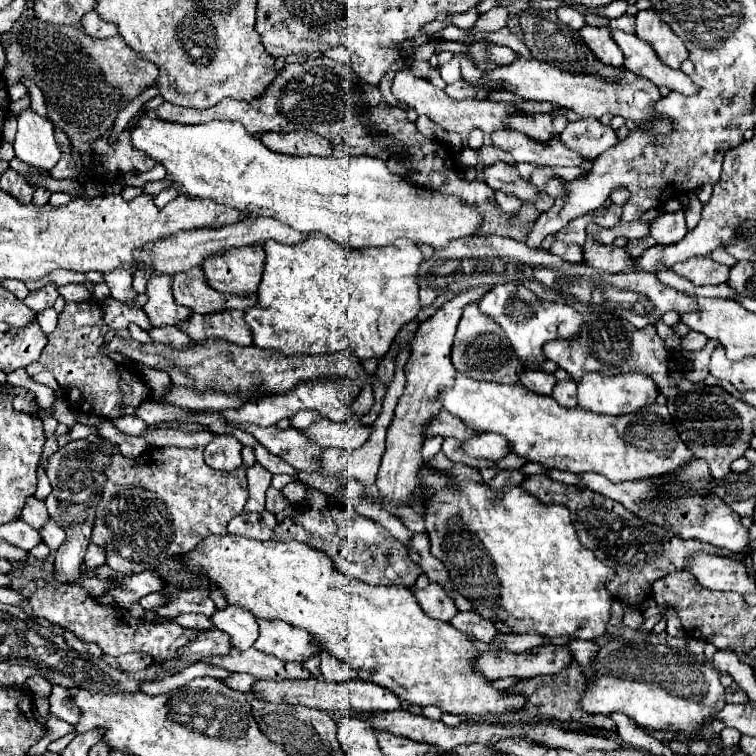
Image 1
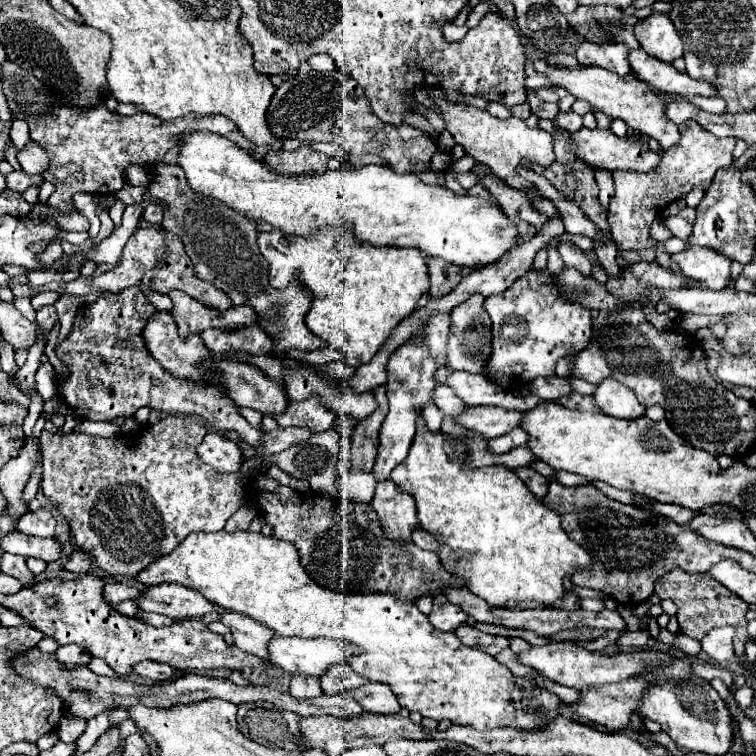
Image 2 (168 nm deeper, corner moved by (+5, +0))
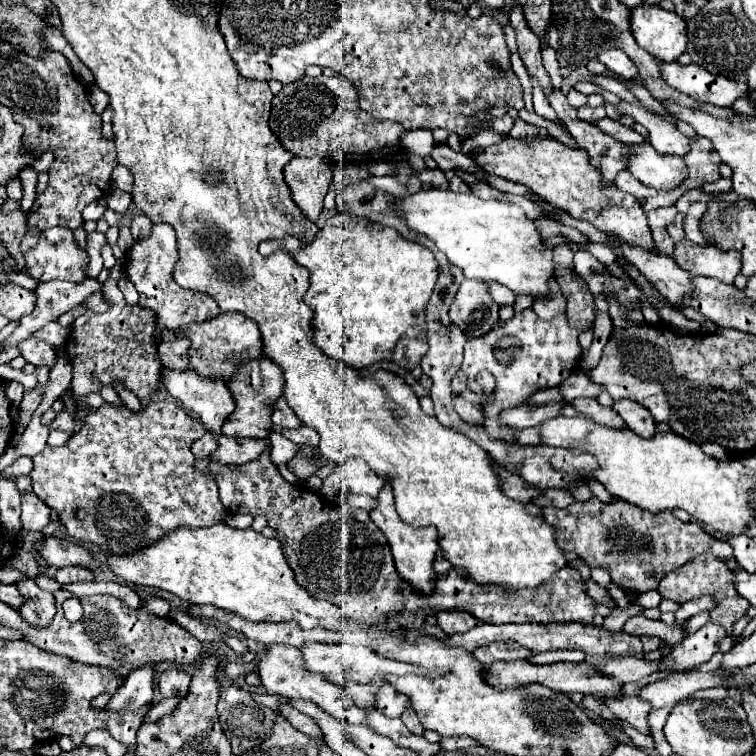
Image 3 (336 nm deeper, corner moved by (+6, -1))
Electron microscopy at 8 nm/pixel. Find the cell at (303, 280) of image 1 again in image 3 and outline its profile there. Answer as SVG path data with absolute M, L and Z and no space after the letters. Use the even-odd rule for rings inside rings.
M350 213L330 217L306 247L296 237L260 245L262 255L276 249L286 249L312 271L312 285L304 302L316 313L314 341L324 353L346 361L354 369L380 361L396 363L406 371L420 365L420 359L428 353L426 305L438 279L438 261L430 249L404 239L392 227Z

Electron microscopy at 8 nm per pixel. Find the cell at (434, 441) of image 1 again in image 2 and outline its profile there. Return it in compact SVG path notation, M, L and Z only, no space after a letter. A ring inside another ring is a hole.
M429 402L425 408L423 408L423 418L425 418L425 424L431 432L439 432L441 428L441 422L443 422L443 412L433 404Z

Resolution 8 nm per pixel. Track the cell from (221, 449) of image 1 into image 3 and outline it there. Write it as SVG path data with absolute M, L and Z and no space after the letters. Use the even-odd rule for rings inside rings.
M206 433L206 435L200 437L198 441L194 441L194 445L192 445L192 455L194 455L196 459L208 461L208 455L216 451L216 445L218 445L216 437L212 437L210 433Z

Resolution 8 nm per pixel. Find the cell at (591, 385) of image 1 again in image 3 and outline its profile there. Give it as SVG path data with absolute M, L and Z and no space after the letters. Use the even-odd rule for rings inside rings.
M622 399L622 401L616 401L612 409L626 421L628 429L632 429L634 433L638 433L644 439L654 437L656 421L654 421L652 413L648 409L644 409L642 405L638 405L632 399Z

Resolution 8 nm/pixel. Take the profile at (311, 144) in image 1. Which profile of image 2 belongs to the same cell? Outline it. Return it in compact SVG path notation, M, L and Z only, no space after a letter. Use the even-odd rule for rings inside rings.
M299 146L297 150L277 150L265 156L265 162L281 172L281 174L305 174L305 172L321 172L327 168L327 156L315 152L309 146Z

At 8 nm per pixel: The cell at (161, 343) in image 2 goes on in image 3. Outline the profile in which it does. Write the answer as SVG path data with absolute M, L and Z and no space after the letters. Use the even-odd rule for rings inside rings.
M164 369L162 381L164 381L168 393L174 399L178 399L184 409L192 411L202 421L206 431L210 431L212 435L220 435L220 429L222 429L224 421L234 411L232 393L228 391L228 387L222 381L208 381L204 377L198 377L196 371L170 371L170 369Z

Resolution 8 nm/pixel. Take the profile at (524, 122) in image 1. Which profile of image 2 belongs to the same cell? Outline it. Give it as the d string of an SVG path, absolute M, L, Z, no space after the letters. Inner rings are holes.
M559 112L557 118L555 118L555 124L561 128L561 130L567 130L567 132L577 132L583 124L581 116L575 114L575 112Z

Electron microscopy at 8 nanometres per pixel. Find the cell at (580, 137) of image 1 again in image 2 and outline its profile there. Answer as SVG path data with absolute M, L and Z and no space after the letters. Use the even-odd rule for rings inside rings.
M579 128L571 136L571 150L575 158L583 160L591 168L603 168L603 170L635 170L635 172L649 172L659 164L659 154L651 152L643 138L619 138L611 130L599 130L599 128Z

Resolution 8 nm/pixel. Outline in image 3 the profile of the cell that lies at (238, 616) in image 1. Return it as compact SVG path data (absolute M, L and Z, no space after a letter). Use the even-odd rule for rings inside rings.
M270 645L266 649L266 655L260 659L258 665L258 675L262 677L262 683L266 687L266 693L276 693L276 695L284 695L288 699L304 699L304 701L312 701L314 705L318 705L322 711L326 711L328 715L332 715L334 719L338 719L340 723L366 723L366 711L356 707L356 703L352 701L350 693L346 691L344 685L336 685L330 683L328 679L320 677L320 673L312 673L308 669L304 669L304 661L302 661L302 653L296 647L286 647L286 645Z

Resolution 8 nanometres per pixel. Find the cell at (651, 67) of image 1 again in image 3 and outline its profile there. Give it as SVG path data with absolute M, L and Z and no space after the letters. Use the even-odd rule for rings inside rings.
M664 63L662 65L664 81L680 93L696 97L700 103L712 103L718 107L732 107L732 103L740 97L748 97L748 85L742 81L728 79L724 75L708 73L708 69L690 63Z

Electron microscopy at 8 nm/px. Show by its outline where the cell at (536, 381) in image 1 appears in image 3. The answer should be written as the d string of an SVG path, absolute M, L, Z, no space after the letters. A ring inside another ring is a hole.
M576 371L572 373L562 385L560 385L560 391L564 395L566 401L574 401L574 399L580 399L580 397L588 397L588 399L596 399L598 397L598 387L588 375L584 375L582 371Z

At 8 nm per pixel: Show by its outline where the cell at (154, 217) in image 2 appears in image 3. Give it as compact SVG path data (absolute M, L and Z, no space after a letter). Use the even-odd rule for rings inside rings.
M138 215L138 217L134 217L130 229L132 229L132 237L134 237L134 239L144 239L144 237L150 235L152 223L148 223L148 219L146 219L144 215Z

